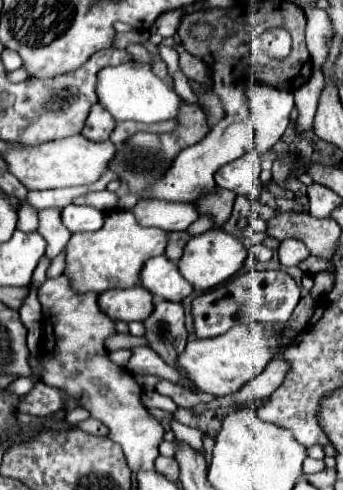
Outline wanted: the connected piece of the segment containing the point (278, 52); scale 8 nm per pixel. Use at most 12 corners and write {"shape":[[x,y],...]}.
{"shape":[[272,28],[262,36],[262,50],[286,58],[290,34]]}

